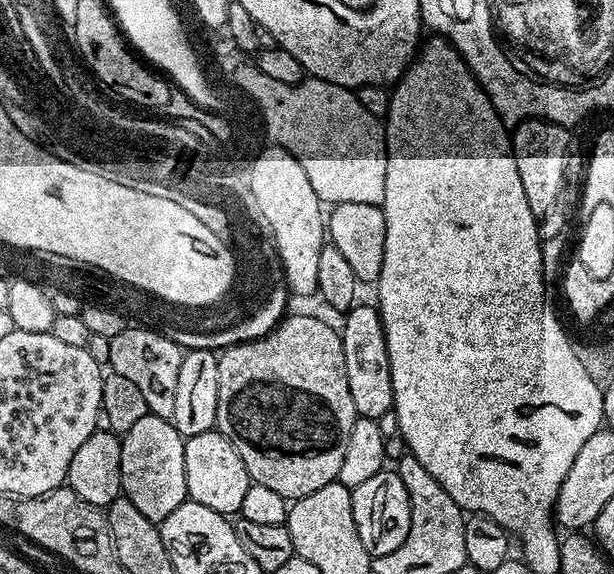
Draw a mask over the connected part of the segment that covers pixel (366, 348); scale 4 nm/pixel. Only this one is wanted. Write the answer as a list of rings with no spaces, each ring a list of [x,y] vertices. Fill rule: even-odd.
[[[356,304],[343,315],[344,326],[340,330],[342,352],[346,356],[346,380],[350,384],[350,396],[361,418],[377,419],[392,409],[392,377],[390,356],[386,348],[386,332],[375,305]]]

